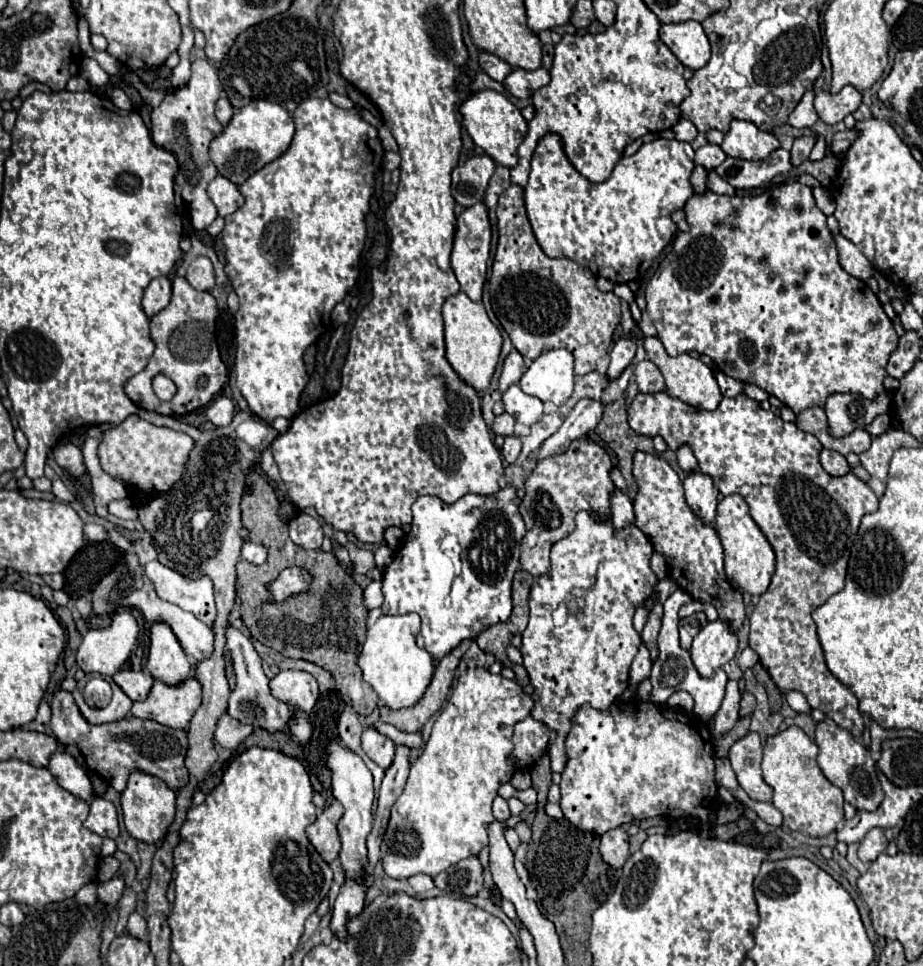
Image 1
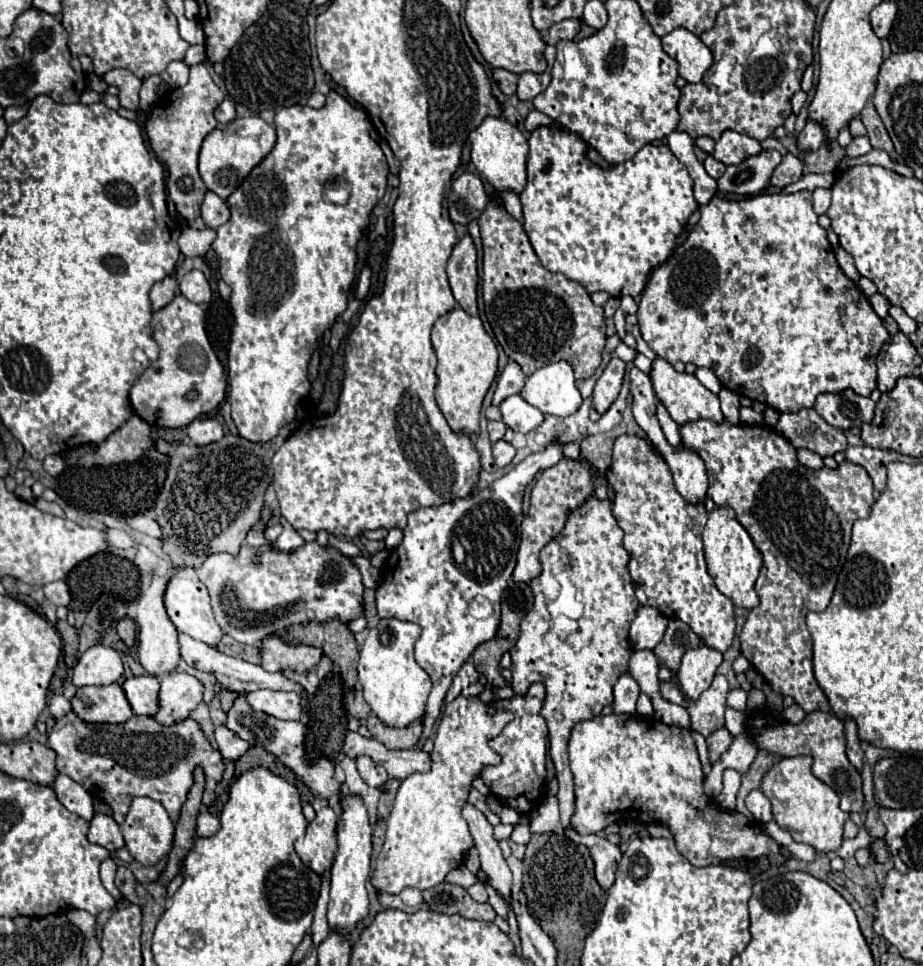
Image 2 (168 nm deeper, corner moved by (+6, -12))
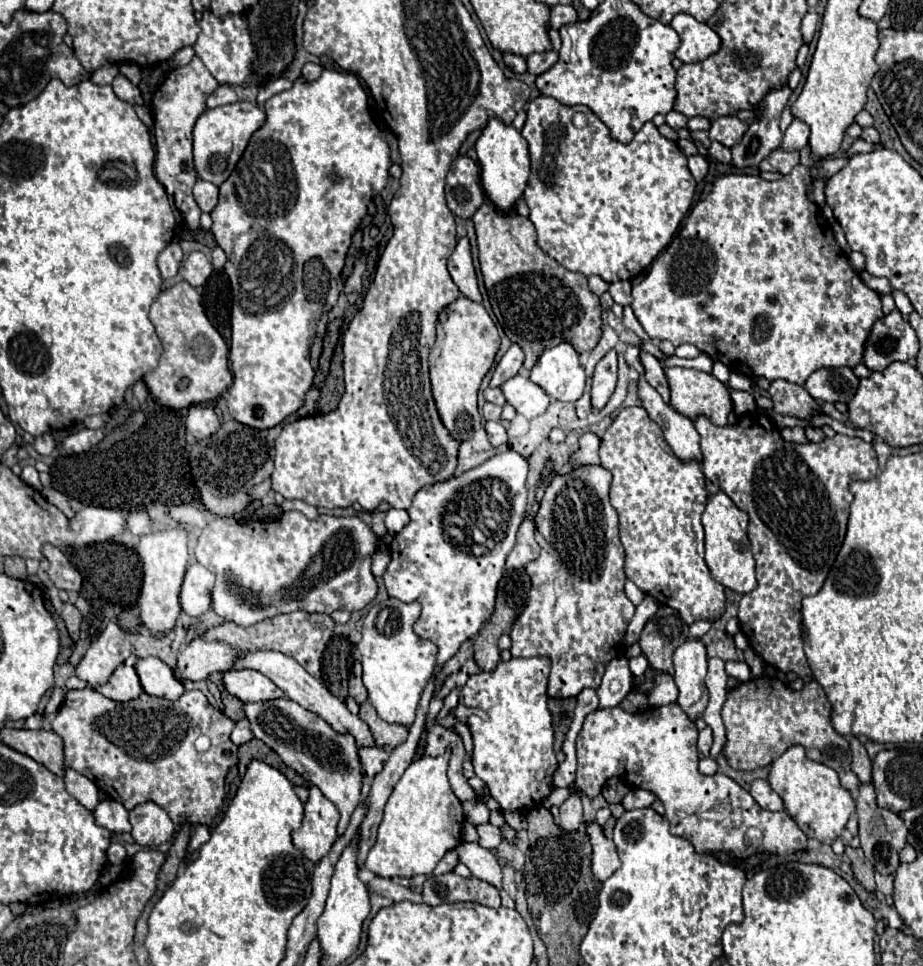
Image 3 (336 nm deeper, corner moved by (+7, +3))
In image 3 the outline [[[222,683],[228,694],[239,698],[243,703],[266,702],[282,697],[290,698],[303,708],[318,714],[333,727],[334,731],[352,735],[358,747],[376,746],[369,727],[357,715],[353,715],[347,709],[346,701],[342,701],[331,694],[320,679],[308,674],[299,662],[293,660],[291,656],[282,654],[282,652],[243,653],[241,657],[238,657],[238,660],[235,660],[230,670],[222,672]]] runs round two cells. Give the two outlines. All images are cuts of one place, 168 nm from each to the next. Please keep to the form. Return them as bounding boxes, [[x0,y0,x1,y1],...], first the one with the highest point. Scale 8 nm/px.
[[231,651,376,747],[222,670,284,703]]

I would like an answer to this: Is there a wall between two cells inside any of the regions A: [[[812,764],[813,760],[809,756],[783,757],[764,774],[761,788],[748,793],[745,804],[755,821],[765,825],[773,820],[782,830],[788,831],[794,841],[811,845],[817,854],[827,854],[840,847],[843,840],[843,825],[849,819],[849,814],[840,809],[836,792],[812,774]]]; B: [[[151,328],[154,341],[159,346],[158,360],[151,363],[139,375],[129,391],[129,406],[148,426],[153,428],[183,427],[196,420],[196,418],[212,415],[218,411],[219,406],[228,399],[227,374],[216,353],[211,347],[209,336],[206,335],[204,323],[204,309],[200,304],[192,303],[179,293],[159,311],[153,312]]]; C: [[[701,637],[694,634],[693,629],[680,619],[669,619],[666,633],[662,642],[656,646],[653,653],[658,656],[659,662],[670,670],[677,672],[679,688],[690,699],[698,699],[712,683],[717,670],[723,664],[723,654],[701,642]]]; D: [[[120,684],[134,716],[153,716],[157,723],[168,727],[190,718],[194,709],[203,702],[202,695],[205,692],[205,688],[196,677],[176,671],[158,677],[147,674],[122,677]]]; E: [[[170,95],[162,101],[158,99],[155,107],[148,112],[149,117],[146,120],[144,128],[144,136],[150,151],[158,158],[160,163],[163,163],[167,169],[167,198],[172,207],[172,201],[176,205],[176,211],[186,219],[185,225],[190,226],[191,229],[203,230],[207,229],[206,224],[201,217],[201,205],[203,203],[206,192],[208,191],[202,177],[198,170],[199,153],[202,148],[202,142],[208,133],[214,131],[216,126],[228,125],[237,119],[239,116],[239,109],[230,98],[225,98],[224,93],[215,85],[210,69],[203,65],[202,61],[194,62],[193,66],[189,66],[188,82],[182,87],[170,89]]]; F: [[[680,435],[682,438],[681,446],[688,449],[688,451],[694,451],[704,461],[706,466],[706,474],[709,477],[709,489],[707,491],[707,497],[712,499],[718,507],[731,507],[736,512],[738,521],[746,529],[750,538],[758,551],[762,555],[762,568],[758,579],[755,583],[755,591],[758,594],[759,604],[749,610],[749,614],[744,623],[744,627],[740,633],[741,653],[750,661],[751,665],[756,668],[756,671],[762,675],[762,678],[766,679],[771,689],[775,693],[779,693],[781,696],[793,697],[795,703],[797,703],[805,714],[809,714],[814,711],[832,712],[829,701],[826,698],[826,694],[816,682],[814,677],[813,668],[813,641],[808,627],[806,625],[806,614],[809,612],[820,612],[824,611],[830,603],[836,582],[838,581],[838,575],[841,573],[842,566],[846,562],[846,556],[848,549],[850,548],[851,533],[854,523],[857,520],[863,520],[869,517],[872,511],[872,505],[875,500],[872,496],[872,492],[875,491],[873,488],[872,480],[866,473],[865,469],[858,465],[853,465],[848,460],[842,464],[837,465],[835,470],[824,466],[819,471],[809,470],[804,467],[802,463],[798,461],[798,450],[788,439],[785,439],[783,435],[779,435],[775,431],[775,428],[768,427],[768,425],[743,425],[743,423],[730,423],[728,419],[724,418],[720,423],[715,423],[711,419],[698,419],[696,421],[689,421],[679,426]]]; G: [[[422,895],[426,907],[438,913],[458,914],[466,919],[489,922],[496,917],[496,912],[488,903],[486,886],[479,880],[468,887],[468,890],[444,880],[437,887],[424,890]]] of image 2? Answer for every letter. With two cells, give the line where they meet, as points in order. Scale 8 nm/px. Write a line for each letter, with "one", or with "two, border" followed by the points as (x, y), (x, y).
A: two, border (759, 789), (769, 801), (773, 819)
B: one
C: two, border (701, 643), (694, 648), (689, 648), (681, 656), (676, 671)
D: two, border (157, 677), (159, 683), (157, 692), (158, 708), (153, 716)
E: two, border (225, 98), (215, 107), (212, 113), (218, 125)
F: one
G: two, border (467, 890), (468, 894), (476, 902), (487, 903)

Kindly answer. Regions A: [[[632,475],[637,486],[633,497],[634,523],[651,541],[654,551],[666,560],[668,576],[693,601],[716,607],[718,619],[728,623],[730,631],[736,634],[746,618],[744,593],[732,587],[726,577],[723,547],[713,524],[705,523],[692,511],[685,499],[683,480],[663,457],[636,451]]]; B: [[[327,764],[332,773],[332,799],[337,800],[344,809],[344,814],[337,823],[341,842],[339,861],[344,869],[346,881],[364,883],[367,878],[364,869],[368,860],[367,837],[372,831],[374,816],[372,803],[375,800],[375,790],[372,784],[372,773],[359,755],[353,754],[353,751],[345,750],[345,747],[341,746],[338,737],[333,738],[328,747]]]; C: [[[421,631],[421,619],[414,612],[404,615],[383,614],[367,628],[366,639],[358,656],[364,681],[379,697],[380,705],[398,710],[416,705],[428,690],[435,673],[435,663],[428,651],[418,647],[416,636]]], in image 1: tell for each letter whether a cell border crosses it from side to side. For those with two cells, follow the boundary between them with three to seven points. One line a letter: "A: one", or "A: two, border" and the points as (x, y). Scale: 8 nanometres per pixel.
A: one
B: one
C: one

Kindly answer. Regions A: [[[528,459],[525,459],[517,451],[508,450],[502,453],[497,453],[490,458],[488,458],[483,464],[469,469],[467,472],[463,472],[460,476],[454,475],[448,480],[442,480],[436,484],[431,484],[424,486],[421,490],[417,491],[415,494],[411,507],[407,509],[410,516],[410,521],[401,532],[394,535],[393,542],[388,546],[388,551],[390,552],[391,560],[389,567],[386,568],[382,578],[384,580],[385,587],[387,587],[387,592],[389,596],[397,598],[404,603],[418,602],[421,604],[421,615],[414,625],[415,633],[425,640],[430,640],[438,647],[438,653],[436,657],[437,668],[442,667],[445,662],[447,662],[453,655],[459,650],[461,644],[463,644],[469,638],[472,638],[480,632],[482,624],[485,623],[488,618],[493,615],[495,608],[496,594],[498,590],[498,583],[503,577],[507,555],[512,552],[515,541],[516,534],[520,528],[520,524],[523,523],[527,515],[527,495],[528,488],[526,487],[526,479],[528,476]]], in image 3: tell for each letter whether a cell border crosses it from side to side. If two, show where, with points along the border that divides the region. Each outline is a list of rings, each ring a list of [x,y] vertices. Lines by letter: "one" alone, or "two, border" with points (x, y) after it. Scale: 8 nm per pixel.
A: one

